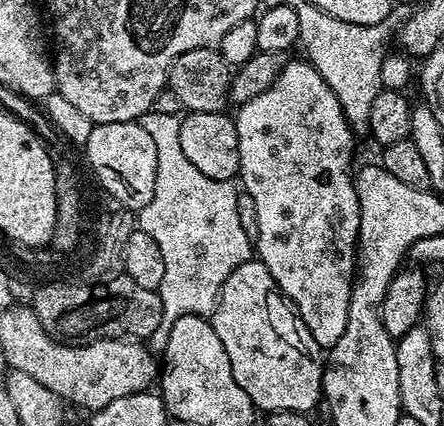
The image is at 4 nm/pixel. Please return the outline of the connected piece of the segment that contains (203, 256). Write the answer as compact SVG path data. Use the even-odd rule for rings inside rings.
M151 111L141 117L140 124L148 135L152 135L152 143L156 143L156 191L152 195L152 203L137 210L136 225L156 239L156 247L160 247L160 255L164 255L164 279L160 279L157 291L162 300L161 332L167 334L181 317L196 315L209 318L213 314L228 275L232 275L240 263L251 260L252 238L244 235L244 227L240 227L239 190L235 182L208 179L208 175L192 167L191 161L184 156L180 147L181 120Z

